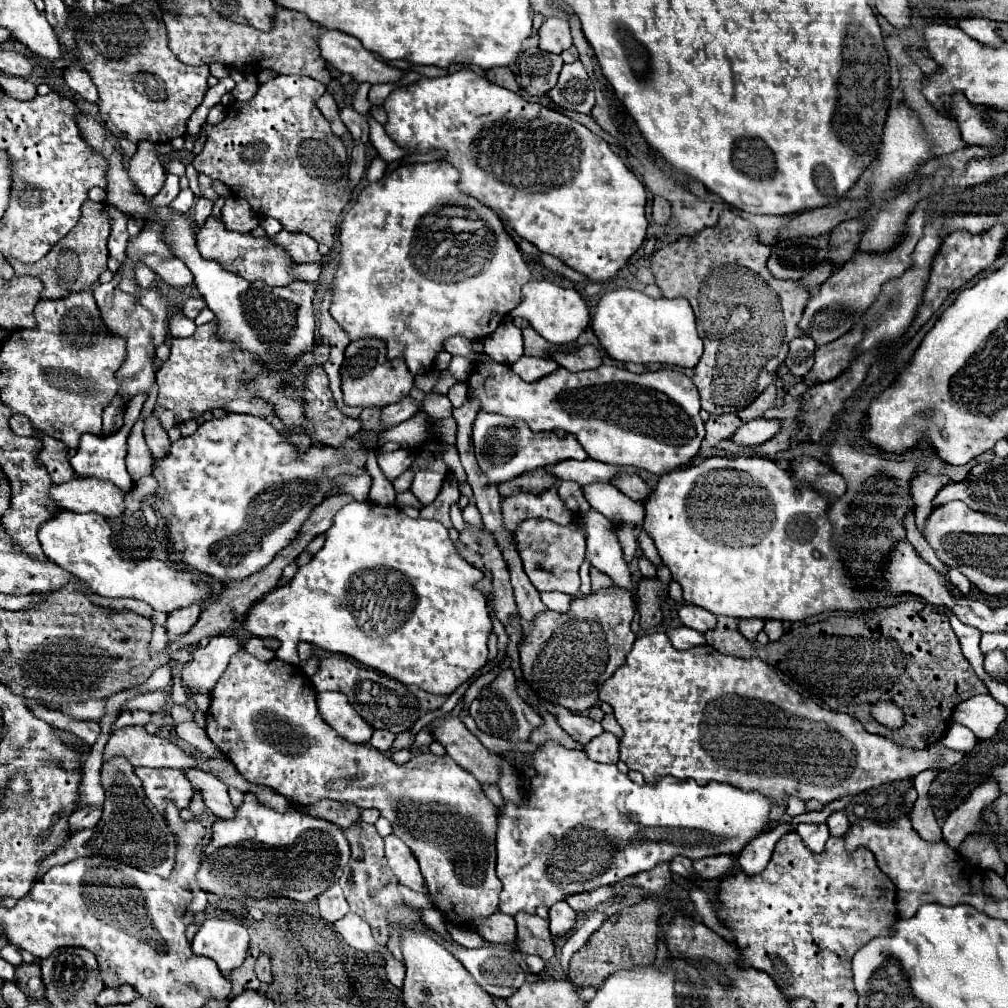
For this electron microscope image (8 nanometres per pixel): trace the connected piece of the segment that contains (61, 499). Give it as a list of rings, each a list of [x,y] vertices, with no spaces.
[[[73,478],[49,488],[49,498],[63,510],[97,512],[105,518],[117,518],[125,510],[123,492],[113,484],[97,478]]]

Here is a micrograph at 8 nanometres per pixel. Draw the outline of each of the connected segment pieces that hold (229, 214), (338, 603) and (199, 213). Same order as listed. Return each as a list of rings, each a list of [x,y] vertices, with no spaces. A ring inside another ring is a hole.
[[[237,196],[227,198],[221,220],[225,222],[225,226],[229,230],[235,230],[235,232],[251,232],[259,224],[259,218],[255,216],[249,202],[245,202]]]
[[[351,502],[337,512],[325,536],[327,542],[313,560],[301,566],[291,582],[277,586],[253,604],[243,620],[243,628],[249,634],[281,640],[279,660],[297,664],[297,644],[309,642],[327,652],[351,656],[363,666],[395,676],[403,684],[415,684],[429,694],[443,696],[453,694],[485,666],[493,624],[489,624],[485,596],[475,588],[481,572],[461,560],[441,522],[413,520],[397,506]]]
[[[199,198],[197,206],[195,206],[195,224],[201,226],[213,212],[213,202],[207,198]]]

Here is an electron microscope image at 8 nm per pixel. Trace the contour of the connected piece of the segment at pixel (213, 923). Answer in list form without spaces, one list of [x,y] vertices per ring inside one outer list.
[[[209,918],[195,934],[191,948],[199,956],[215,960],[219,970],[225,974],[245,962],[249,954],[249,932],[241,924]]]

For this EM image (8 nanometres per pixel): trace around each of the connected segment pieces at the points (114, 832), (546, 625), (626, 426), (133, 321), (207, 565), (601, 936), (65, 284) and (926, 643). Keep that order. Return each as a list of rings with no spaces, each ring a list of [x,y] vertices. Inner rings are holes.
[[[103,764],[101,768],[101,786],[105,790],[105,810],[99,824],[91,830],[79,830],[67,840],[63,848],[59,848],[55,854],[45,858],[41,866],[57,866],[71,862],[81,856],[107,856],[115,858],[123,864],[135,866],[143,872],[157,874],[161,878],[169,878],[173,866],[175,866],[175,836],[169,830],[167,822],[159,816],[157,808],[153,808],[151,800],[145,796],[141,780],[137,778],[131,764]]]
[[[619,588],[577,598],[565,614],[541,612],[519,648],[523,678],[545,700],[555,700],[555,704],[563,704],[571,712],[593,708],[599,702],[603,682],[625,664],[625,656],[635,642],[635,634],[629,628],[633,614],[635,604],[631,594]]]
[[[453,336],[443,342],[443,348],[451,356],[467,356],[477,362],[477,368],[473,370],[469,378],[469,394],[477,400],[481,400],[485,412],[501,412],[507,418],[519,418],[529,424],[533,432],[553,432],[563,430],[567,434],[577,436],[589,458],[613,464],[613,466],[633,466],[639,470],[647,470],[653,474],[665,474],[669,470],[679,468],[681,464],[687,464],[701,446],[701,440],[705,438],[703,420],[699,416],[701,404],[699,404],[699,392],[691,378],[677,370],[657,370],[647,374],[633,374],[625,368],[601,364],[595,370],[585,372],[569,372],[565,368],[555,370],[551,376],[545,376],[533,384],[523,382],[509,366],[497,364],[495,360],[483,362],[485,354],[477,354],[471,350],[471,342],[463,336]]]
[[[115,274],[115,278],[107,284],[97,284],[93,290],[93,296],[97,300],[97,306],[101,310],[101,318],[105,320],[107,328],[123,336],[127,340],[127,360],[117,372],[117,380],[121,384],[121,394],[113,398],[111,406],[105,408],[103,412],[103,432],[111,434],[113,432],[113,416],[125,406],[125,400],[139,394],[139,392],[149,392],[153,382],[155,382],[155,370],[153,370],[153,358],[155,358],[155,348],[157,344],[165,342],[165,336],[169,332],[169,318],[171,318],[171,304],[163,296],[161,290],[151,288],[151,290],[141,290],[137,296],[131,296],[119,288],[121,276]]]
[[[227,414],[223,418],[203,422],[195,434],[173,442],[171,450],[153,464],[151,472],[159,484],[155,510],[167,522],[169,546],[173,548],[169,560],[185,562],[219,580],[249,578],[295,540],[309,514],[331,496],[335,478],[343,474],[363,474],[367,470],[367,452],[379,454],[379,448],[381,438],[377,430],[359,430],[337,448],[313,444],[307,452],[297,452],[287,436],[275,430],[265,418],[251,414]]]
[[[643,900],[635,906],[625,908],[625,912],[613,914],[607,922],[601,924],[597,932],[589,938],[589,942],[573,956],[569,962],[569,972],[567,978],[575,986],[581,988],[601,988],[603,982],[619,972],[619,970],[629,970],[635,966],[649,966],[655,960],[657,952],[657,920],[663,914],[663,904],[655,900]]]
[[[87,200],[81,206],[81,218],[75,224],[75,228],[71,228],[71,232],[61,238],[57,242],[57,246],[43,256],[39,262],[35,264],[21,264],[19,260],[9,260],[15,274],[17,276],[35,276],[41,278],[45,290],[43,290],[43,298],[65,298],[71,292],[79,292],[79,290],[87,290],[91,288],[99,274],[107,268],[107,236],[109,236],[109,214],[107,214],[107,204],[105,202],[93,202]]]
[[[915,600],[901,602],[897,606],[887,606],[875,612],[871,620],[857,620],[851,616],[829,616],[823,622],[793,628],[785,632],[779,642],[769,642],[765,646],[759,642],[749,644],[745,636],[739,632],[737,624],[739,624],[737,618],[717,616],[717,628],[713,628],[713,632],[705,632],[707,644],[727,656],[761,658],[763,662],[779,668],[793,682],[821,698],[831,710],[845,712],[857,718],[867,732],[891,738],[901,746],[927,748],[931,744],[937,744],[951,724],[953,708],[969,696],[989,692],[987,686],[971,670],[967,658],[961,654],[959,640],[949,624],[947,614],[927,602]],[[879,700],[893,700],[905,712],[905,726],[901,730],[887,730],[887,726],[875,722],[875,718],[869,714],[869,708]]]

